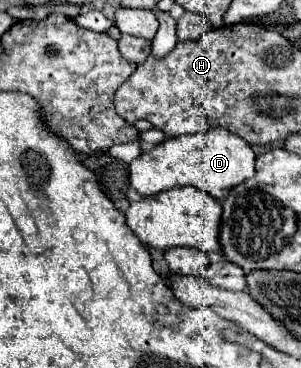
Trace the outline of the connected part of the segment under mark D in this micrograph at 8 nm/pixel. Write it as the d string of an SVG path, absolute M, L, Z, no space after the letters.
M213 128L203 134L167 138L153 148L153 154L143 152L135 158L129 168L131 186L141 196L151 196L175 186L197 186L215 200L223 202L235 184L241 184L255 174L255 152L243 138L227 132L225 128Z

